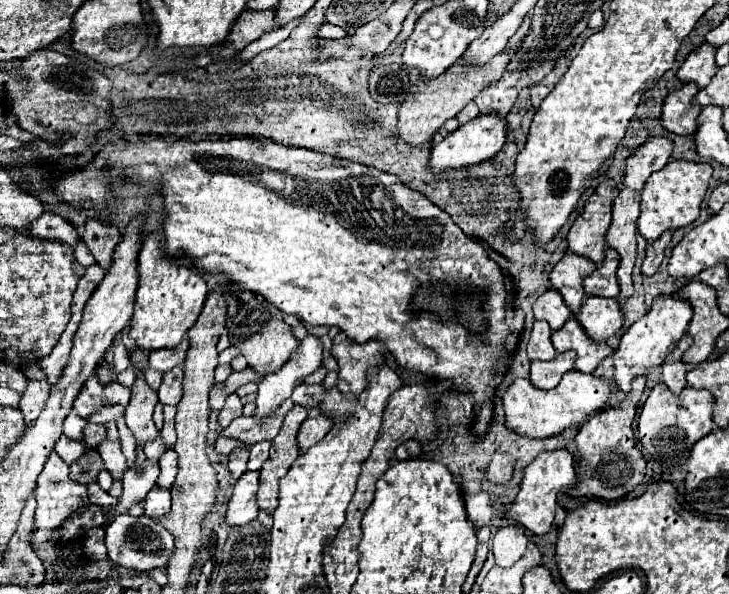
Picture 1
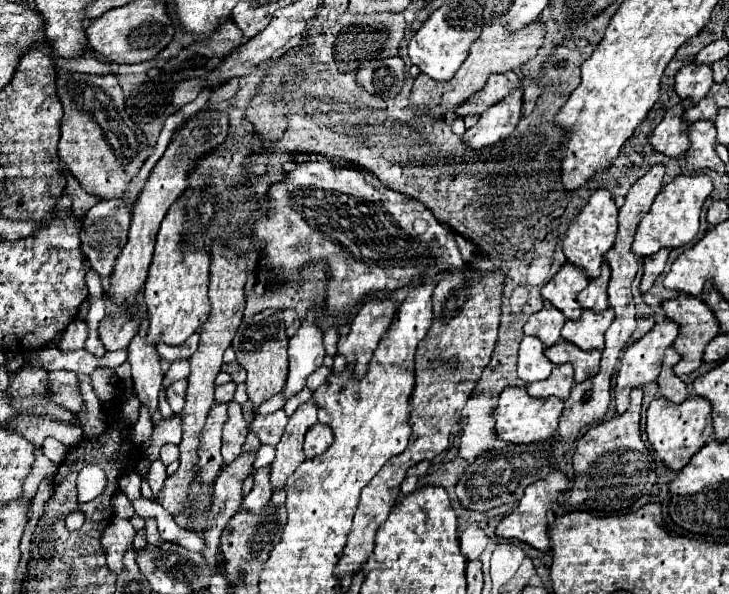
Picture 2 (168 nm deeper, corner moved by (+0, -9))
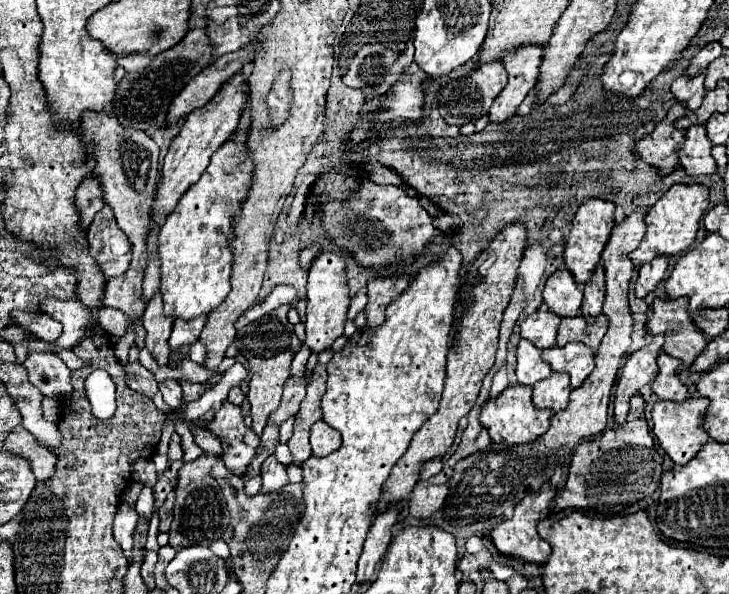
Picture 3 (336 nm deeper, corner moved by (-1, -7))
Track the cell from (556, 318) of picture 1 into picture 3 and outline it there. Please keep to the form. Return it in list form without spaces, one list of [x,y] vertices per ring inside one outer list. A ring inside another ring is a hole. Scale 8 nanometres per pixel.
[[[535,311],[521,321],[521,337],[531,341],[539,349],[555,347],[557,327],[561,319],[551,311]]]

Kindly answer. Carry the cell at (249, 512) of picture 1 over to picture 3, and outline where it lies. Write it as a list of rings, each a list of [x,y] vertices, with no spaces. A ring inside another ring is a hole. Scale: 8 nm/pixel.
[[[269,455],[261,467],[261,479],[263,479],[261,491],[279,491],[279,487],[285,487],[289,483],[287,467],[281,465],[275,459],[275,455]]]

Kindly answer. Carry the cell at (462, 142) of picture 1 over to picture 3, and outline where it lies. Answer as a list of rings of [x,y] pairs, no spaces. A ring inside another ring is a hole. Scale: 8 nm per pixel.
[[[531,43],[521,45],[515,51],[501,57],[509,81],[491,105],[489,117],[493,123],[507,121],[507,117],[515,115],[515,109],[523,103],[523,99],[533,89],[539,77],[541,57],[543,57],[543,45],[531,45]]]

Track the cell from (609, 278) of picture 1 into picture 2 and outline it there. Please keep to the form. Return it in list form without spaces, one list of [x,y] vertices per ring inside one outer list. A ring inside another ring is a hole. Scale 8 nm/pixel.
[[[604,261],[602,263],[602,273],[600,277],[592,279],[588,283],[586,289],[582,289],[578,293],[578,301],[584,309],[594,309],[594,311],[602,311],[608,307],[608,281],[610,281],[610,265]]]

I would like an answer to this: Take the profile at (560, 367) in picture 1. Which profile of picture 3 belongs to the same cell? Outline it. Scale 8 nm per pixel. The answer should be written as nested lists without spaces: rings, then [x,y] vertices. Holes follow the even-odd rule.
[[[551,373],[551,377],[533,385],[533,405],[537,409],[551,409],[553,413],[559,413],[567,409],[569,393],[571,385],[567,375]]]

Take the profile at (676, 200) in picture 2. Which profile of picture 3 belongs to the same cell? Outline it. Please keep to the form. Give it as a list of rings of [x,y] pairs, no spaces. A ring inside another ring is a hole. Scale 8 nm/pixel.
[[[673,185],[647,213],[647,233],[641,245],[629,255],[633,263],[649,263],[657,255],[677,255],[695,243],[697,227],[709,207],[709,189],[705,185]]]

